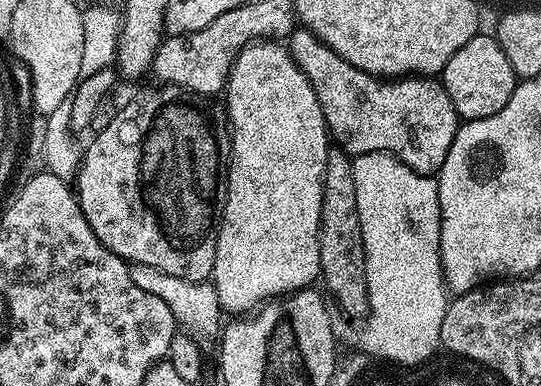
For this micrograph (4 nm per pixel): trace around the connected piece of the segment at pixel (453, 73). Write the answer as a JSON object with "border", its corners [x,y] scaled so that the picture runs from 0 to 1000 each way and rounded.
{"border":[[[889,80],[869,101],[839,142],[832,142],[832,163],[824,163],[817,192],[817,218],[824,246],[832,246],[832,267],[839,267],[839,288],[852,316],[876,308],[898,308],[898,298],[921,298],[935,267],[943,267],[943,246],[950,246],[957,202],[950,174],[943,174],[943,153],[935,153],[935,132],[919,111],[915,93]]]}

